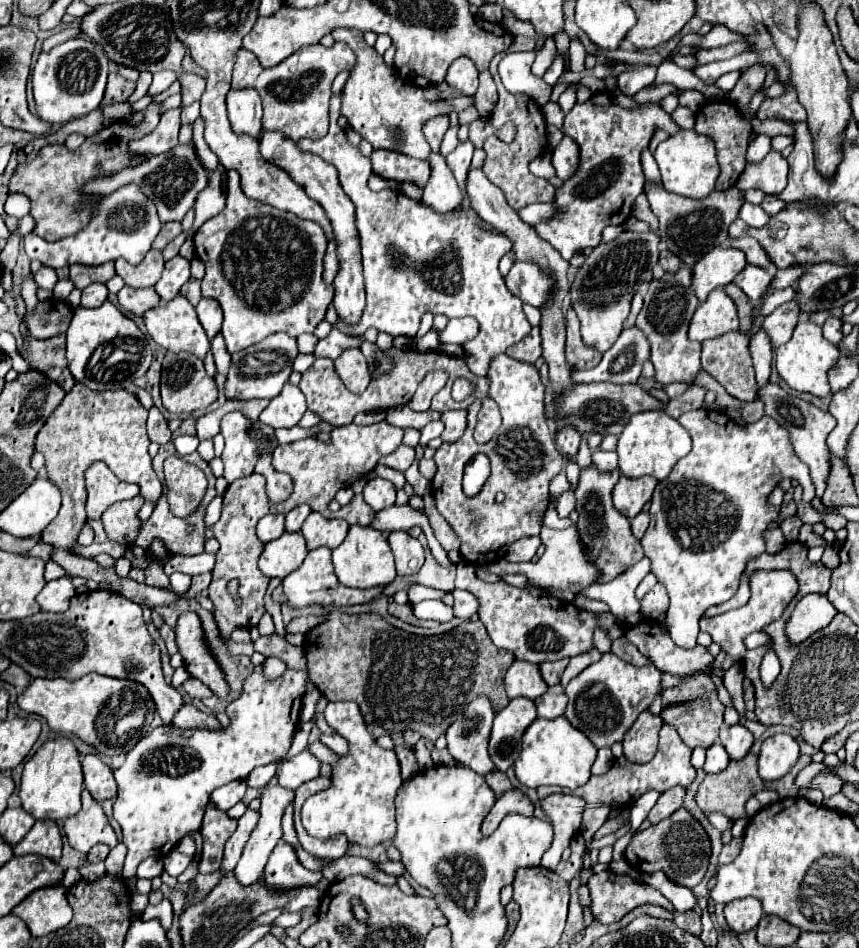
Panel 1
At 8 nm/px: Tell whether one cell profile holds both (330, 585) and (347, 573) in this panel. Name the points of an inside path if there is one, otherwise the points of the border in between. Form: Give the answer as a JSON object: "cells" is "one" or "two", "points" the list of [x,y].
{"cells":"two","points":[[331,551],[334,572],[344,586],[368,589],[379,585],[389,585]]}

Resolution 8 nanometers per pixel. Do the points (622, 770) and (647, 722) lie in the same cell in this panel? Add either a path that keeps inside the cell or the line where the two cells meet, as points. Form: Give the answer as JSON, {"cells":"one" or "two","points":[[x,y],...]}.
{"cells":"two","points":[[623,755],[630,762],[636,764],[649,762],[656,755],[659,731],[664,724]]}

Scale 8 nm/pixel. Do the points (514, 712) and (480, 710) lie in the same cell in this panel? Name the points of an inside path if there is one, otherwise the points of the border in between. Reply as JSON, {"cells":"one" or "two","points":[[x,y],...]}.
{"cells":"two","points":[[495,714],[489,739],[488,752],[490,753],[490,756],[492,757],[492,760],[494,761],[495,767],[497,769]]}

